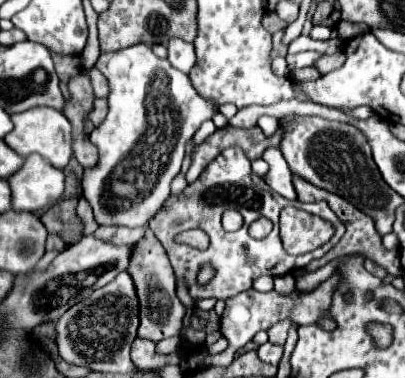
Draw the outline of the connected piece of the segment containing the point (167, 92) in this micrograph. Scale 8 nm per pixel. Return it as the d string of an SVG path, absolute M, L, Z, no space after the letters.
M135 44L117 52L101 52L95 68L109 80L109 114L89 136L99 150L99 164L83 172L83 198L89 200L99 226L145 226L169 196L169 184L181 170L185 142L199 130L201 122L217 112L217 106L201 98L191 86L189 76L173 68L169 60L157 58L147 44Z

